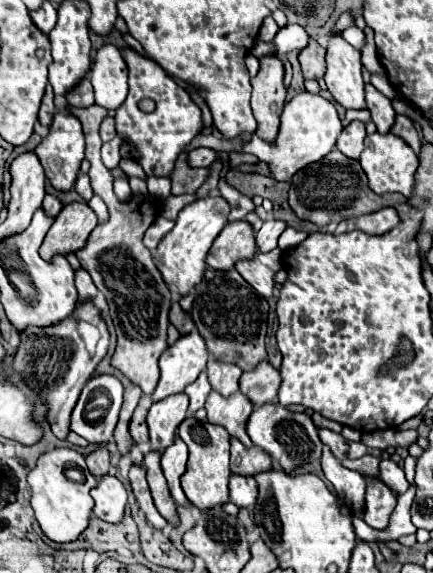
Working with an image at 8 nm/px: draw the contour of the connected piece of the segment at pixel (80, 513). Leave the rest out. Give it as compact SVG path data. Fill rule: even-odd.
M55 448L37 460L37 466L29 472L27 482L33 490L31 506L43 534L55 544L75 542L89 526L93 510L93 498L89 492L97 486L97 478L87 470L85 458L71 448Z

